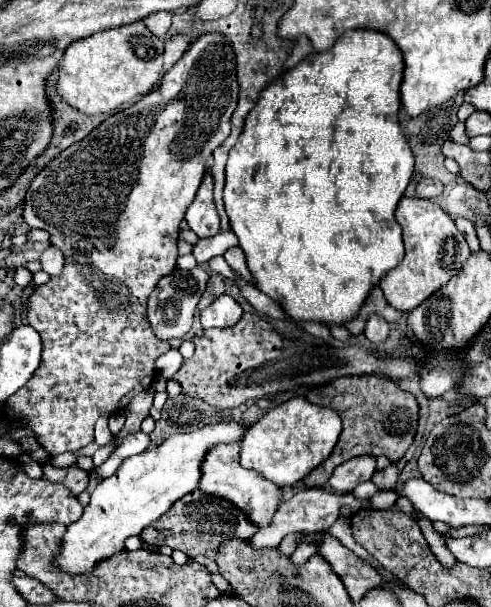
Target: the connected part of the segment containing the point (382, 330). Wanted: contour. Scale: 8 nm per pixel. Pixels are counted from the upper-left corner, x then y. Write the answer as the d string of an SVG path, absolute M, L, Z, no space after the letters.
M369 315L367 323L365 323L365 337L375 343L375 345L381 345L385 343L387 335L389 335L389 325L387 321L381 317L381 315Z

